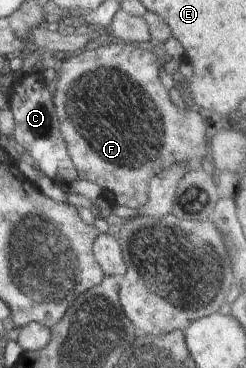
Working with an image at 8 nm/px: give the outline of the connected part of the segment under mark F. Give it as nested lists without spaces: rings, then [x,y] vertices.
[[[115,41],[114,44],[99,47],[98,50],[94,52],[94,56],[92,56],[92,52],[86,52],[86,56],[84,56],[80,51],[77,51],[77,53],[74,53],[74,56],[64,60],[62,68],[60,68],[60,72],[53,82],[53,84],[56,84],[56,90],[52,90],[53,102],[56,108],[56,114],[58,114],[58,120],[60,120],[61,135],[66,143],[68,152],[70,152],[70,160],[72,160],[72,164],[75,166],[78,176],[84,178],[84,180],[92,180],[92,182],[98,184],[104,192],[108,190],[110,196],[116,196],[114,202],[116,202],[117,205],[126,206],[126,208],[140,209],[141,206],[144,206],[144,204],[148,202],[149,181],[152,177],[156,176],[156,174],[160,174],[164,168],[170,168],[172,164],[182,162],[182,164],[186,164],[186,166],[193,164],[191,167],[192,170],[194,168],[204,167],[206,164],[203,163],[203,161],[207,161],[205,157],[207,157],[209,149],[205,132],[208,118],[204,113],[178,108],[178,106],[170,100],[169,91],[158,77],[158,69],[160,66],[158,58],[156,58],[156,55],[150,50],[150,46],[133,45],[128,42]]]

